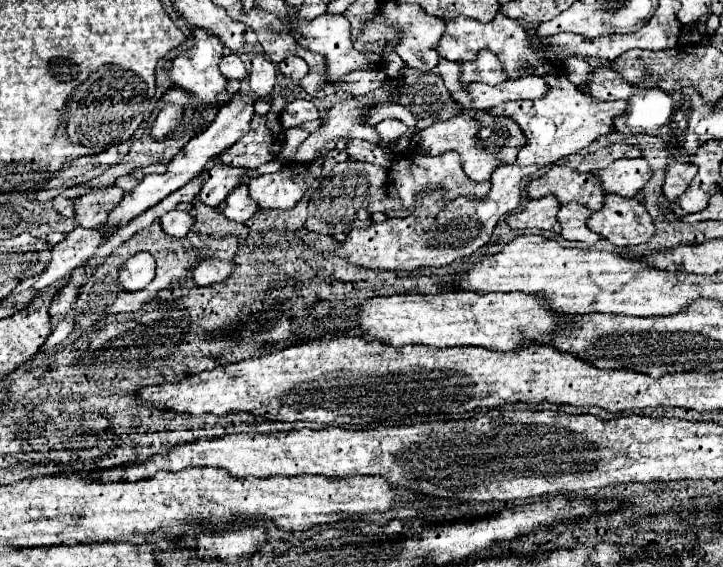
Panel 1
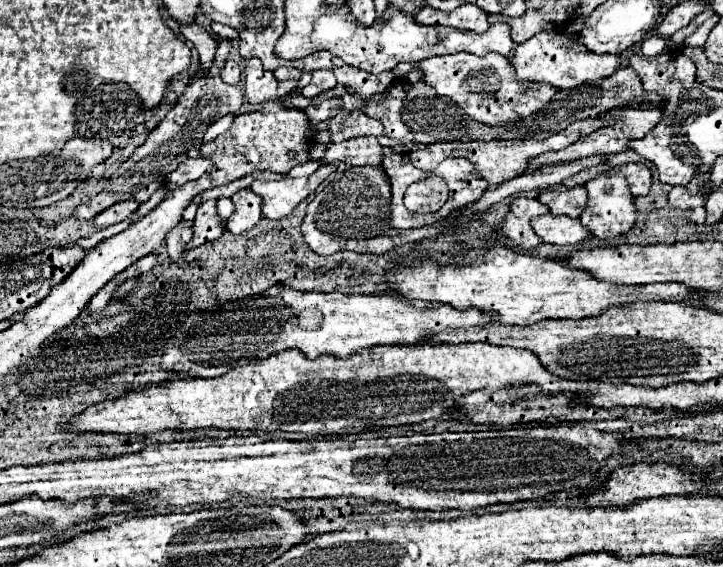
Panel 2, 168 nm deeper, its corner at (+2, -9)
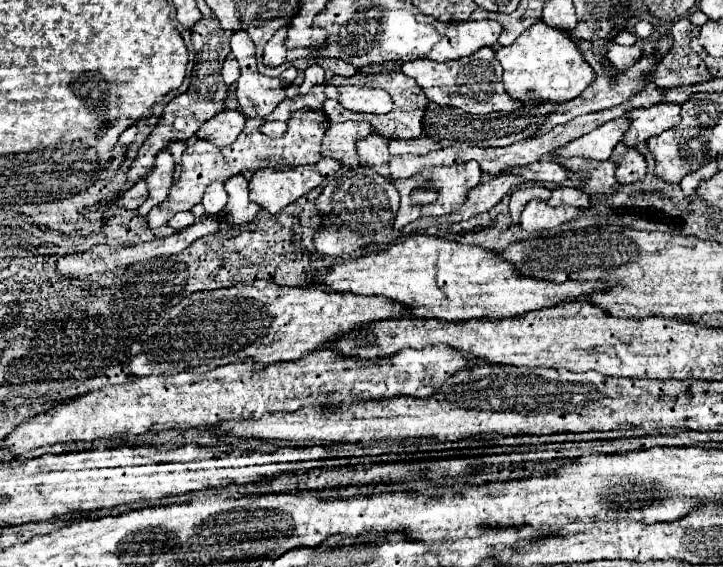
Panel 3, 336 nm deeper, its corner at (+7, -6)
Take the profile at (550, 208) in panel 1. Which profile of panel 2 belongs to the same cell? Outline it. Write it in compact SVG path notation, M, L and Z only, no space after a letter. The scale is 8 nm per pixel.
M518 197L510 203L510 211L502 223L504 237L512 239L522 249L534 249L542 243L542 239L532 231L530 219L538 215L546 215L548 207L542 205L538 199Z

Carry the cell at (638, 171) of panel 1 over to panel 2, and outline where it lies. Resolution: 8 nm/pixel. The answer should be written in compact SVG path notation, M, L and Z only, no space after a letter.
M644 163L624 165L624 167L622 167L622 173L626 175L626 181L630 183L630 189L632 189L632 195L634 195L634 197L648 195L652 173L650 173L650 169L648 169Z

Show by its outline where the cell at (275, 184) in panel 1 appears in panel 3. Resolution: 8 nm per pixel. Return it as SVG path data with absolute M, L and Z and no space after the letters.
M321 158L317 164L309 164L309 166L297 166L293 170L285 170L285 172L277 172L277 170L261 170L255 172L249 180L249 196L255 204L261 204L263 210L267 210L269 214L277 214L281 212L287 204L295 202L297 198L301 198L303 194L307 194L311 188L319 186L321 182L325 182L329 176L333 176L337 170L341 168L339 160L333 158Z

